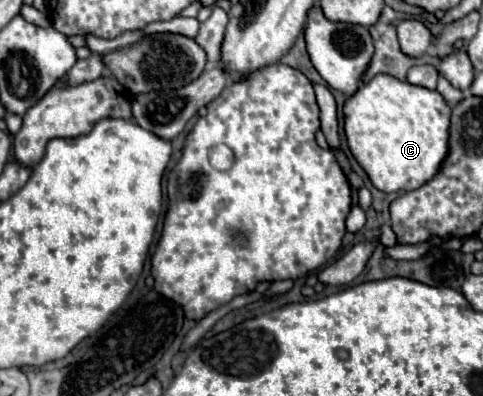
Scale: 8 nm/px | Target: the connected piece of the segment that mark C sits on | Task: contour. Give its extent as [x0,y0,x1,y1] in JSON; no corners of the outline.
[344,74,450,192]

